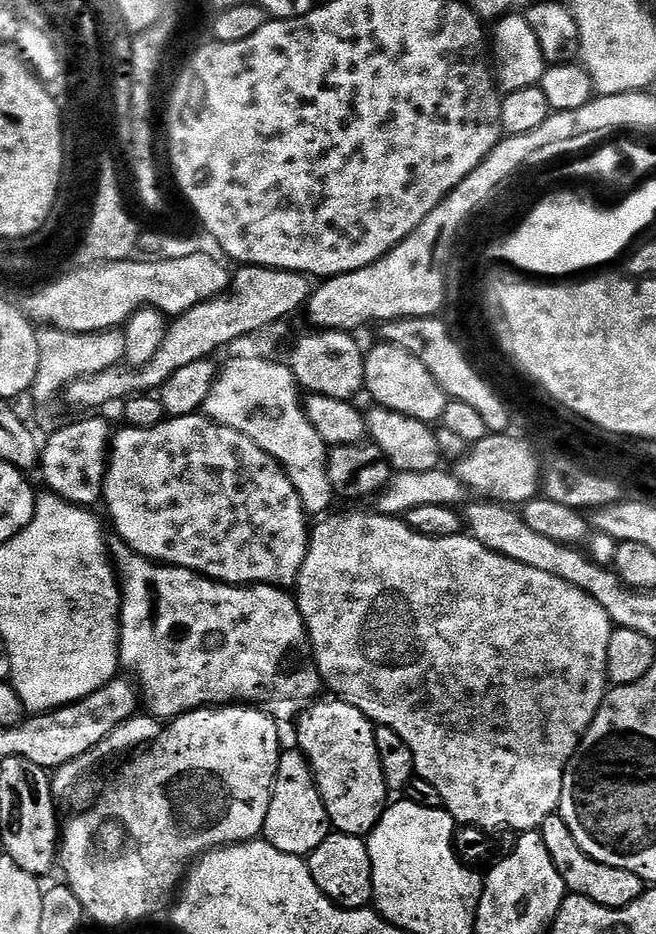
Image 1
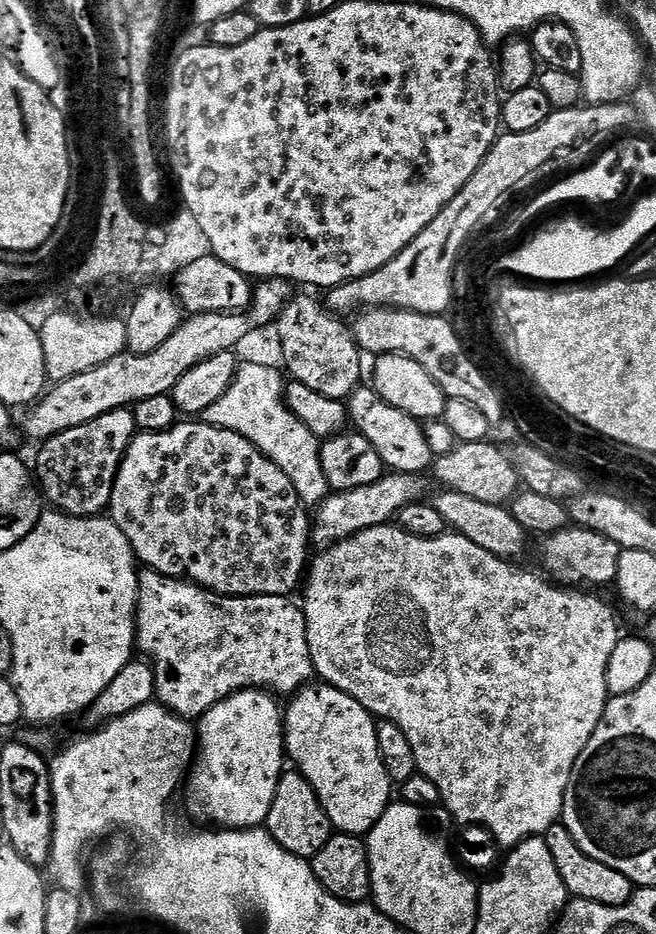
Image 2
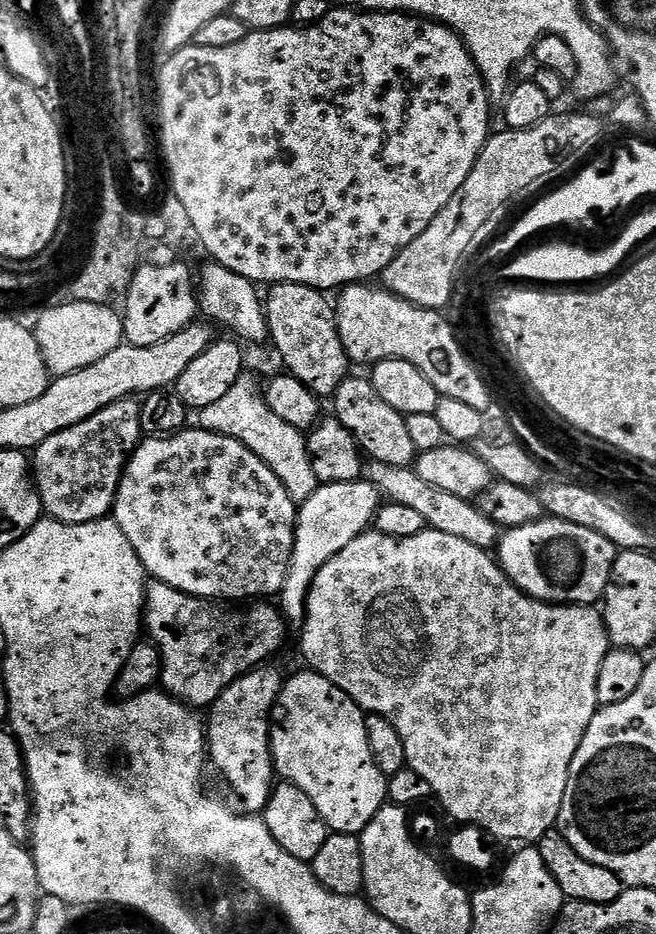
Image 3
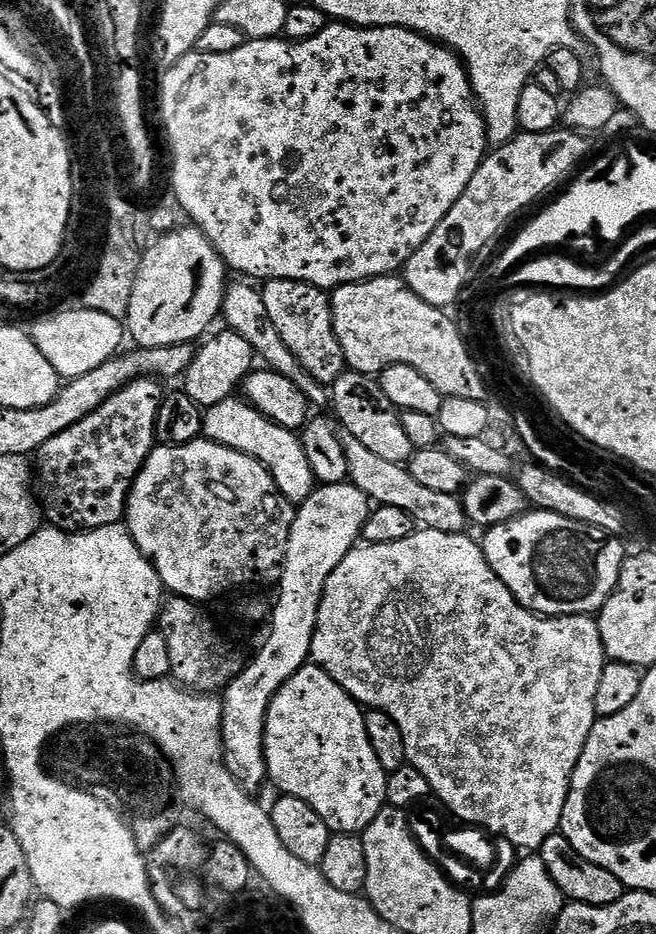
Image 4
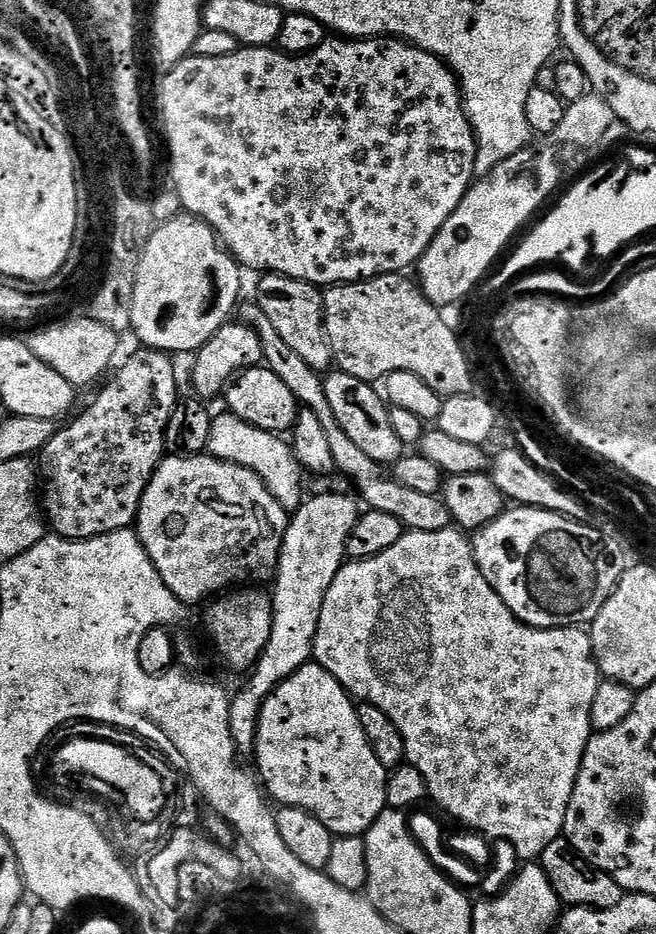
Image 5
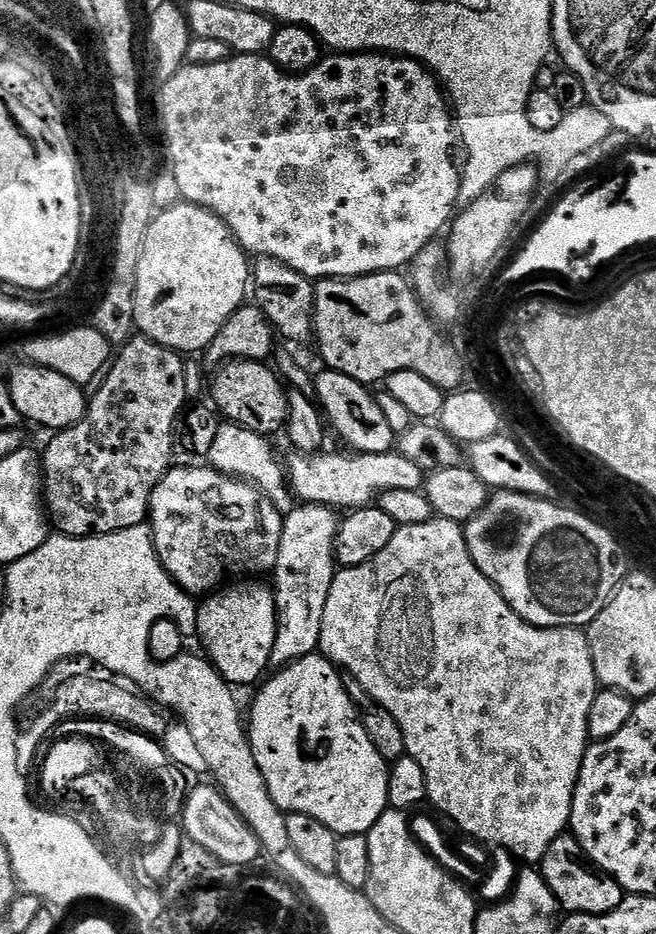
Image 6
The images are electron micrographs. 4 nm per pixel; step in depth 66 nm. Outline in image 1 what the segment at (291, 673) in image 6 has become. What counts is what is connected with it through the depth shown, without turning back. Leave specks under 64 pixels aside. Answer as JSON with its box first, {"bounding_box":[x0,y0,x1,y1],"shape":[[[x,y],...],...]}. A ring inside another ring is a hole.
{"bounding_box":[294,698,390,837],"shape":[[[322,698],[294,724],[299,751],[312,763],[316,789],[326,806],[333,829],[351,836],[367,837],[380,821],[390,800],[390,789],[378,762],[377,725],[354,706],[339,698]]]}

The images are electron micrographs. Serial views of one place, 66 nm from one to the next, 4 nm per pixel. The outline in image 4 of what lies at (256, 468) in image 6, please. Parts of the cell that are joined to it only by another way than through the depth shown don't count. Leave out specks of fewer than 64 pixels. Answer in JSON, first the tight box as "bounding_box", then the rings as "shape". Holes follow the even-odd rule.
{"bounding_box":[203,398,318,506],"shape":[[[233,398],[218,402],[218,406],[210,406],[203,413],[203,439],[213,440],[222,446],[230,446],[230,450],[238,450],[268,468],[274,478],[278,490],[294,506],[299,506],[316,491],[318,481],[314,470],[310,470],[310,462],[306,459],[306,450],[302,446],[297,433],[278,426],[270,418],[266,418],[253,404],[243,398]]]}

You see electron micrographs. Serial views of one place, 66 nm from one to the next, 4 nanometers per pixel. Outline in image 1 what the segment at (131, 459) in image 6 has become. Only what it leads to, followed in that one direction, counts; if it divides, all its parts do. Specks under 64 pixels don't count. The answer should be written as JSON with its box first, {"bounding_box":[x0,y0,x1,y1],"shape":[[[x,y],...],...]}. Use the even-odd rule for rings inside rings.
{"bounding_box":[38,414,114,506],"shape":[[[92,414],[89,420],[76,420],[73,424],[68,424],[65,428],[60,428],[56,433],[53,434],[49,440],[46,440],[46,443],[43,445],[41,454],[40,454],[40,467],[38,469],[39,475],[44,475],[44,480],[46,483],[47,491],[50,491],[55,494],[55,496],[62,497],[66,502],[70,502],[71,504],[79,504],[81,506],[96,506],[92,504],[100,504],[103,494],[104,494],[104,479],[106,478],[106,474],[108,473],[108,457],[110,455],[110,449],[112,447],[112,442],[114,439],[114,428],[111,428],[110,425],[107,424],[106,421],[103,420],[103,415],[100,414]]]}

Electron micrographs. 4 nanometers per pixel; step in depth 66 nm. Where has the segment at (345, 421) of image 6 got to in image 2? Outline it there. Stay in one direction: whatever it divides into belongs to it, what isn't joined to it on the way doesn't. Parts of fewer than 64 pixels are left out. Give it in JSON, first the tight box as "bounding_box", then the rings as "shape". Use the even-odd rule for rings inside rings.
{"bounding_box":[348,386,434,474],"shape":[[[361,386],[348,397],[348,419],[351,427],[378,450],[378,458],[382,458],[385,469],[393,472],[414,472],[424,474],[431,469],[434,457],[426,442],[424,424],[415,420],[410,414],[387,404],[376,395],[371,386]]]}

